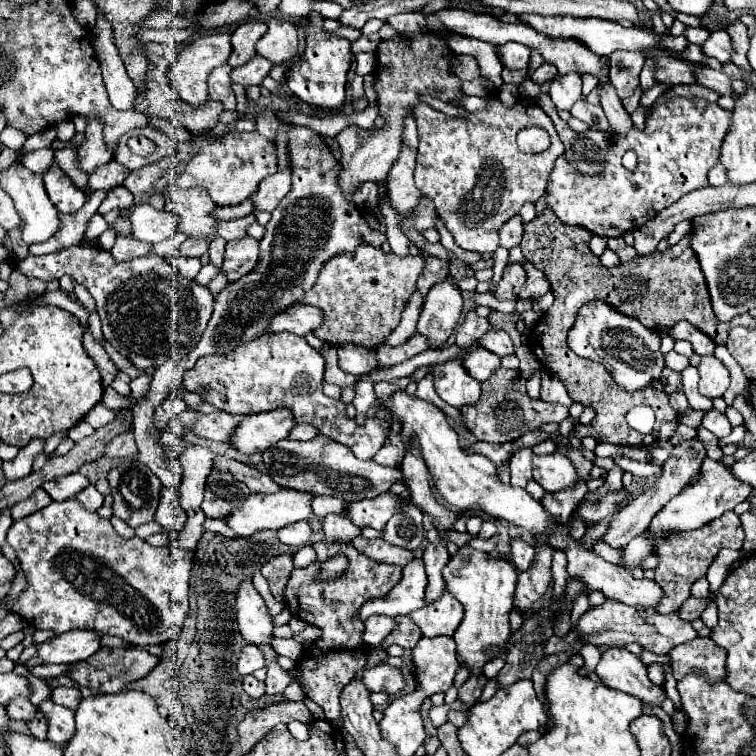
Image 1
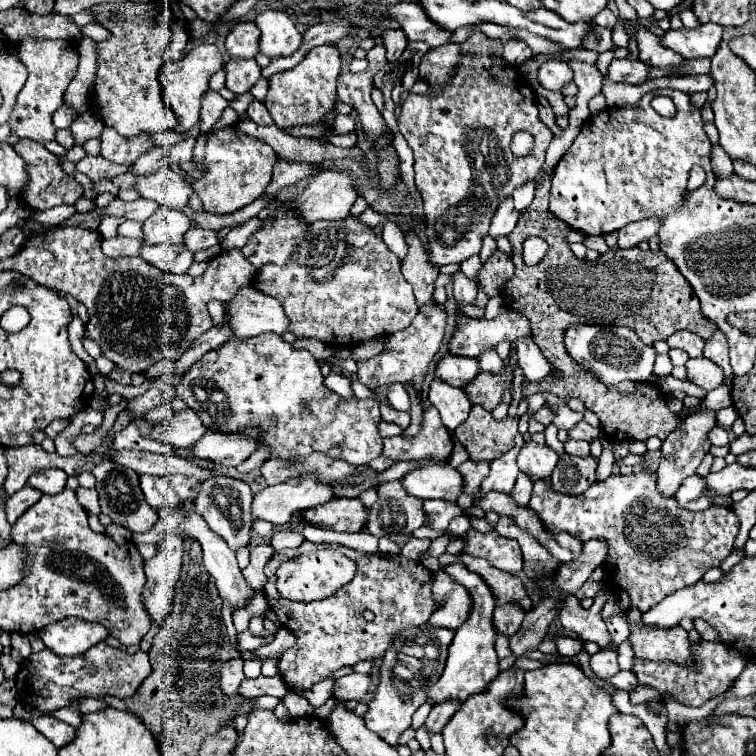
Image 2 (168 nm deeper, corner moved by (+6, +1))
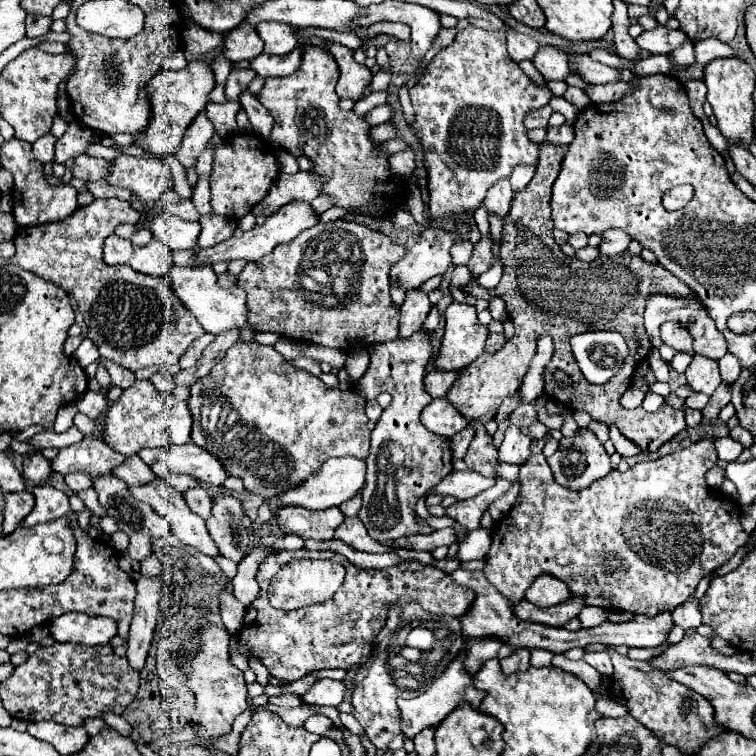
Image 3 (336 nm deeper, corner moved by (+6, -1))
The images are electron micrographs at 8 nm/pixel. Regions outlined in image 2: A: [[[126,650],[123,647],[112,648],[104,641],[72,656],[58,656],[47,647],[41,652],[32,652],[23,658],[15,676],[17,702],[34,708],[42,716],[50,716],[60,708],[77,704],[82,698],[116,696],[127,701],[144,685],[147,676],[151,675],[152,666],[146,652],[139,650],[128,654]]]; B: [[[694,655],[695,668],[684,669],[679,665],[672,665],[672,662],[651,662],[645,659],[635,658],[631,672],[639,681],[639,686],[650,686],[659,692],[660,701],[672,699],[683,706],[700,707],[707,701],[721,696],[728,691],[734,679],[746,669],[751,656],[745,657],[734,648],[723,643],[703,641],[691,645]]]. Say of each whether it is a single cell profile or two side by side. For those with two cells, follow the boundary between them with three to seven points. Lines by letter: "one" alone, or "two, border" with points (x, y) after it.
A: one
B: one

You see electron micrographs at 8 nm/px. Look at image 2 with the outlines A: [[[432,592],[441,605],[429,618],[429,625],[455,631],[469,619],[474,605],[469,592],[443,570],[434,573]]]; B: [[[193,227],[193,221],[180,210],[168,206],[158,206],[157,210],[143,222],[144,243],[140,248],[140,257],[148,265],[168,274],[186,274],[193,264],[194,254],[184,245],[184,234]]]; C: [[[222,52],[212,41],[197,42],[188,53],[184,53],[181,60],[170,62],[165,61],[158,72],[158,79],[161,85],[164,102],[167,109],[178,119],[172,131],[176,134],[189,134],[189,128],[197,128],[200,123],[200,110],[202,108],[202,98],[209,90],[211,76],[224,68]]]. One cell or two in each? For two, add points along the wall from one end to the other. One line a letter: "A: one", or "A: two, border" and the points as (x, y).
A: one
B: two, border (143, 243), (163, 243), (183, 243)
C: one

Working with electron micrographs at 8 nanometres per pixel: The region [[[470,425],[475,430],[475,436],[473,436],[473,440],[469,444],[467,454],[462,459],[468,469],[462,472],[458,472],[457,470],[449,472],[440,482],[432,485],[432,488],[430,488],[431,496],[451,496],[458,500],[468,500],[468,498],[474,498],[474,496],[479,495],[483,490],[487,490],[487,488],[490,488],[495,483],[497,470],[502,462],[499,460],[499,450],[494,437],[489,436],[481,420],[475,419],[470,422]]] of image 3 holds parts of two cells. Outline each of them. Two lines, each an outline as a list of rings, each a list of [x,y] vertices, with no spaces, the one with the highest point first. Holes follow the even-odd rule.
[[[473,420],[470,425],[475,430],[475,436],[469,444],[469,450],[462,459],[468,470],[479,472],[485,477],[497,477],[497,470],[502,463],[499,460],[499,450],[493,436],[489,436],[481,420]]]
[[[468,469],[462,472],[452,470],[440,482],[432,485],[430,490],[431,496],[451,496],[458,500],[468,500],[479,495],[483,490],[487,490],[494,483],[495,477],[485,477],[479,475],[479,472]]]

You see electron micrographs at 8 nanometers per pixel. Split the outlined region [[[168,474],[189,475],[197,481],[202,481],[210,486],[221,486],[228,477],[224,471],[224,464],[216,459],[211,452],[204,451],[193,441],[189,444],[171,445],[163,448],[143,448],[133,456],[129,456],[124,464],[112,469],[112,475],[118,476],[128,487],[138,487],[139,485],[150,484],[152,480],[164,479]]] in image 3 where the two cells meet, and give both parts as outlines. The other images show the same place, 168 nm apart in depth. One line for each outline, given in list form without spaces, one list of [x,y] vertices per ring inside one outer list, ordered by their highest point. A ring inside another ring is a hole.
[[[193,441],[163,448],[143,448],[138,455],[160,479],[164,479],[168,474],[182,474],[210,486],[220,487],[228,477],[224,464]]]
[[[138,453],[129,456],[124,464],[112,469],[112,475],[124,480],[128,487],[150,484],[152,480],[157,479],[157,475],[152,473],[152,468],[143,463]]]

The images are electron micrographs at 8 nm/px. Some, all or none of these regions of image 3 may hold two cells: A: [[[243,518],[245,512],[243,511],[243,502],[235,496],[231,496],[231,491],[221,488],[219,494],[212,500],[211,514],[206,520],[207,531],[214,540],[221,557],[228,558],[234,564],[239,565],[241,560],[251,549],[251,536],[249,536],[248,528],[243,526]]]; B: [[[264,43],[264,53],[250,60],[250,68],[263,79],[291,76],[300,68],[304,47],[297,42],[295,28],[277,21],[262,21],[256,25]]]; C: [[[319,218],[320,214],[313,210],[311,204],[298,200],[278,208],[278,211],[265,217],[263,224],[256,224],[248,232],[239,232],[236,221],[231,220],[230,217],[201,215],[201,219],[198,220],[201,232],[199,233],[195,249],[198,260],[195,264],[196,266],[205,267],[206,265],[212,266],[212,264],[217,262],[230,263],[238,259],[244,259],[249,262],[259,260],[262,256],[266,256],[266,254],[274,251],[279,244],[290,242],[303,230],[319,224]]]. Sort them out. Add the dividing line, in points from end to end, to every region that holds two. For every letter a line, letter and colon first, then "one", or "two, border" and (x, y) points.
A: one
B: two, border (299, 47), (295, 47), (286, 54), (264, 53)
C: two, border (238, 232), (210, 247), (196, 249)

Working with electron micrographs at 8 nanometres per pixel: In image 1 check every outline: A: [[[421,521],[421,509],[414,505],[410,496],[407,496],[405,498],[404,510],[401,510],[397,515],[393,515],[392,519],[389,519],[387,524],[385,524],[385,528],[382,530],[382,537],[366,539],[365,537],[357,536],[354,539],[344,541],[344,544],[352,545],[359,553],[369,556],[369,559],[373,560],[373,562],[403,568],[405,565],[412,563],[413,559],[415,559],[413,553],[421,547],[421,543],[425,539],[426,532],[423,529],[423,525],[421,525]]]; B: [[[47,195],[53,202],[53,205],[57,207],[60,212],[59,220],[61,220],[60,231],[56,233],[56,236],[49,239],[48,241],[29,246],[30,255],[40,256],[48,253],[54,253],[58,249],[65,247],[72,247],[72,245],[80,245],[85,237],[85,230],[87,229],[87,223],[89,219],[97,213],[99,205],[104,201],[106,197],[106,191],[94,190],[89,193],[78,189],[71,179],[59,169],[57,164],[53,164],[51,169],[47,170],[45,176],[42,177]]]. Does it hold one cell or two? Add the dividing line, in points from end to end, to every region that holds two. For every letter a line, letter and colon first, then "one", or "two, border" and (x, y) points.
A: two, border (381, 538), (394, 546), (400, 546), (412, 553)
B: two, border (87, 193), (85, 202), (78, 210), (71, 213), (60, 213)

